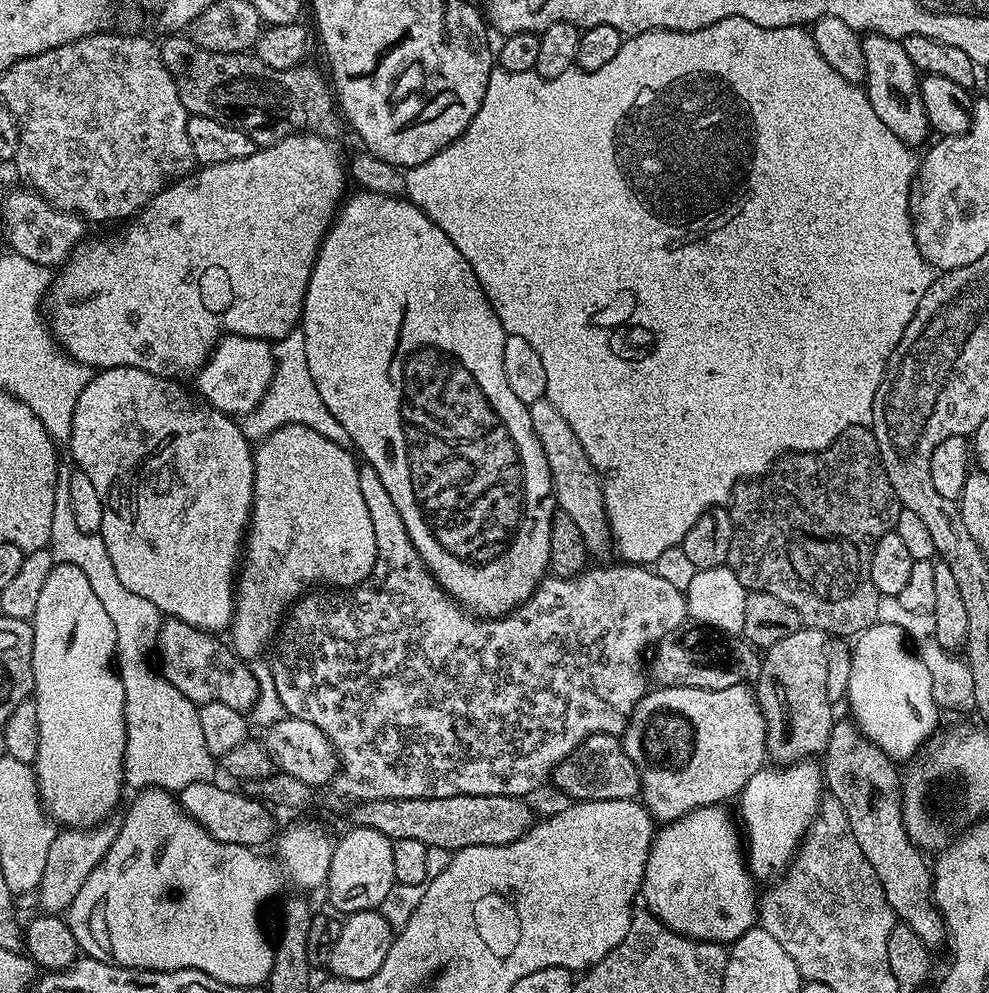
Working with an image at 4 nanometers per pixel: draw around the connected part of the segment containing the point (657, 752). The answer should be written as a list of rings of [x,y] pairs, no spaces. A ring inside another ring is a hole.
[[[733,682],[730,686],[726,686],[726,690],[702,690],[701,688],[666,688],[657,687],[657,692],[652,692],[649,696],[641,695],[633,706],[630,720],[638,727],[644,728],[644,733],[639,736],[638,733],[632,732],[628,736],[627,743],[624,744],[624,752],[630,757],[634,757],[638,765],[639,777],[639,795],[642,797],[642,803],[648,809],[649,816],[656,822],[671,822],[682,818],[687,812],[693,812],[696,808],[710,808],[713,806],[723,805],[724,800],[739,797],[744,788],[750,782],[750,778],[754,778],[754,774],[765,767],[764,752],[766,756],[766,745],[770,735],[769,725],[766,723],[762,711],[761,701],[754,693],[748,689],[749,685],[744,682]],[[640,740],[640,753],[636,753],[636,748],[632,744],[638,743]]]

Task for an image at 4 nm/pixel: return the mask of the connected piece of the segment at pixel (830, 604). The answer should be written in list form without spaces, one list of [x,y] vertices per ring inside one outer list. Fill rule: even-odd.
[[[857,426],[848,428],[833,444],[826,446],[820,452],[797,452],[787,457],[788,464],[784,464],[777,470],[769,471],[759,478],[745,478],[737,480],[732,485],[730,507],[728,516],[732,519],[732,541],[730,542],[730,554],[728,555],[727,567],[742,582],[742,586],[748,592],[765,592],[774,594],[774,598],[782,598],[786,606],[794,606],[798,610],[801,621],[807,627],[817,628],[826,634],[832,632],[836,636],[855,637],[857,634],[867,630],[878,620],[878,606],[880,605],[880,591],[874,586],[874,578],[870,578],[870,562],[874,554],[874,546],[885,534],[886,525],[884,519],[888,516],[888,507],[894,504],[894,493],[888,475],[884,472],[884,464],[880,461],[880,451],[876,435],[872,433],[871,427]]]

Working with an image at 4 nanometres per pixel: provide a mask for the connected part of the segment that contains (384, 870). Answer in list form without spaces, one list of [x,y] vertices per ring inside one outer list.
[[[359,826],[349,829],[341,840],[335,841],[332,850],[332,861],[326,881],[328,900],[337,908],[337,913],[371,912],[379,909],[380,903],[386,898],[386,894],[390,894],[392,885],[396,883],[392,841],[378,834],[378,830]]]

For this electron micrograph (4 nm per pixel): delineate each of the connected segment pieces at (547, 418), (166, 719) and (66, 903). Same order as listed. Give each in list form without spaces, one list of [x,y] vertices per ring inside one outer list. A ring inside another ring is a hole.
[[[539,400],[528,405],[530,422],[534,426],[534,434],[542,442],[542,450],[548,459],[552,475],[552,491],[556,497],[557,507],[577,523],[582,533],[583,542],[591,555],[604,554],[611,547],[611,528],[605,512],[603,483],[599,472],[590,462],[590,458],[582,450],[578,442],[578,434],[570,430],[566,418],[558,414],[558,410],[547,400]]]
[[[57,467],[54,486],[54,523],[50,525],[48,548],[57,564],[78,566],[90,581],[98,602],[102,602],[116,631],[115,667],[124,691],[124,721],[126,722],[126,750],[124,751],[124,783],[129,789],[147,790],[163,788],[165,792],[179,794],[186,786],[203,780],[211,781],[218,772],[218,760],[206,750],[206,737],[202,735],[200,710],[185,694],[152,669],[154,649],[160,642],[162,614],[154,602],[126,590],[106,554],[106,542],[98,534],[78,530],[74,510],[70,510],[70,478],[73,469]]]
[[[108,827],[57,831],[56,837],[50,842],[50,854],[46,854],[46,870],[42,874],[42,882],[38,889],[41,913],[67,913],[74,898],[78,898],[78,890],[82,890],[86,878],[90,878],[90,870],[94,870],[94,866],[102,862],[102,858],[108,853],[117,836],[117,829]]]

